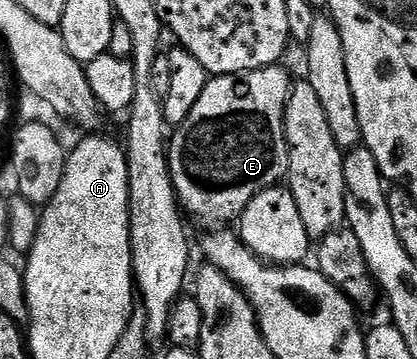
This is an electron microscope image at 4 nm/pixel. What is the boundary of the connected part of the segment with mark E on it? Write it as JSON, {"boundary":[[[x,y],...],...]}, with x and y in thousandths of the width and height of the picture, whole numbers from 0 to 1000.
{"boundary":[[[679,184],[571,212],[506,212],[463,318],[427,348],[429,370],[408,382],[420,543],[436,588],[456,610],[480,613],[489,638],[561,627],[607,552],[691,499],[698,421],[688,412],[683,306],[700,242],[703,220]]]}

